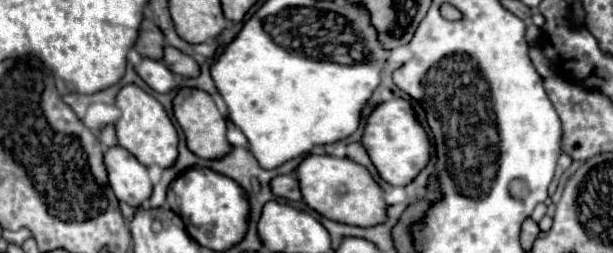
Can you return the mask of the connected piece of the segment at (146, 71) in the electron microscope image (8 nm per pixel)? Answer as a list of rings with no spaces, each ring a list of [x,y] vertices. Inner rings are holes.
[[[143,58],[135,72],[155,90],[155,92],[169,92],[175,88],[175,78],[171,70],[163,62],[155,62],[151,58]]]

